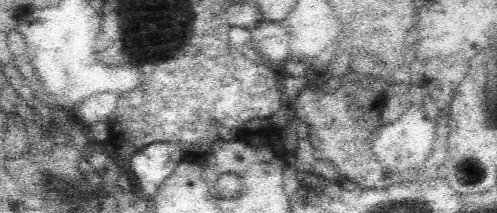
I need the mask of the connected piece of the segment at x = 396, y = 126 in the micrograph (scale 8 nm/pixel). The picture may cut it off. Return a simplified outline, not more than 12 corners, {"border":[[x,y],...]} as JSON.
{"border":[[415,103],[381,125],[371,148],[400,175],[433,149],[435,124]]}

